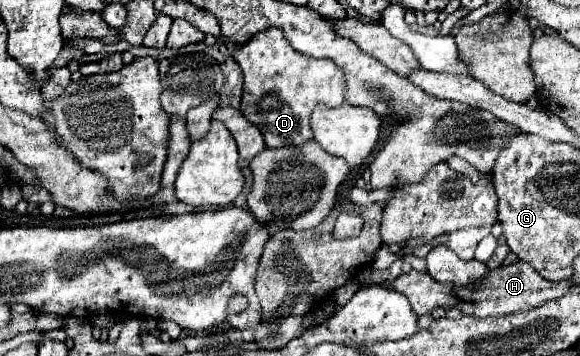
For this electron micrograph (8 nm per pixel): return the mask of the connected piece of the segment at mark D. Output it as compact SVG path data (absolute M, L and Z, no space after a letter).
M269 28L255 34L249 42L239 44L233 54L235 62L241 66L245 84L241 112L255 124L269 148L303 144L313 138L309 128L309 116L315 104L323 102L331 108L343 104L345 78L339 66L331 60L315 60L311 56L295 52L283 38L279 28Z

